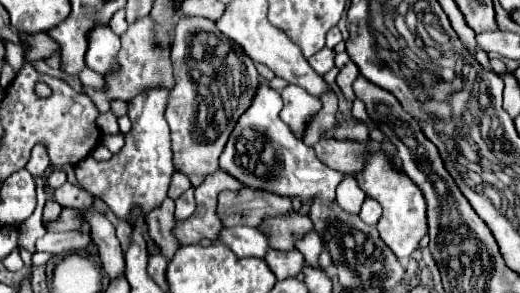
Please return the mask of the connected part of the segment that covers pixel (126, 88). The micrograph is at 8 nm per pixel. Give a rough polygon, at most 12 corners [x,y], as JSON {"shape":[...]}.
{"shape":[[143,17],[121,37],[105,91],[85,87],[99,113],[151,87],[173,87],[169,49]]}

